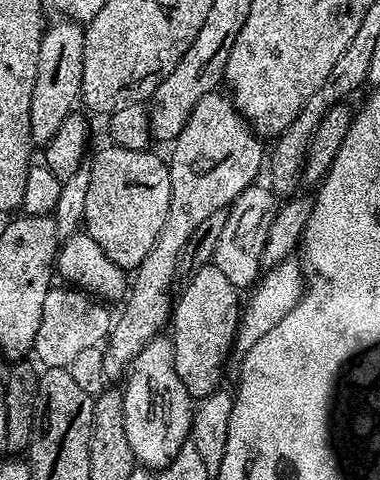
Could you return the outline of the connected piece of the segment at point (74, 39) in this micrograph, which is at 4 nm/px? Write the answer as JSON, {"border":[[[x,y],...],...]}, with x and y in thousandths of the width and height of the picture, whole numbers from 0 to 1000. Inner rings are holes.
{"border":[[[171,35],[118,58],[105,85],[103,135],[95,142],[95,173],[82,206],[82,285],[100,302],[118,302],[147,285],[147,273],[182,240],[197,238],[216,202],[221,160],[218,50]],[[197,221],[197,223],[195,223]]]}

